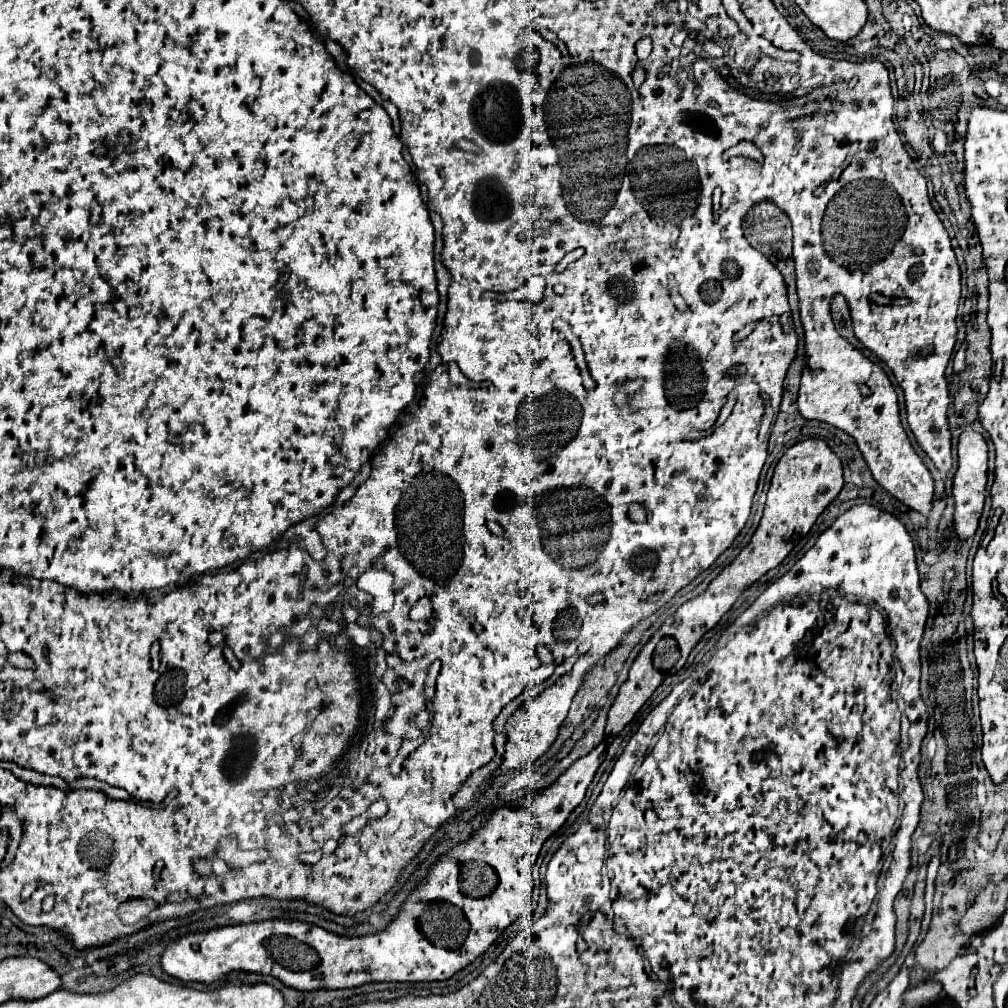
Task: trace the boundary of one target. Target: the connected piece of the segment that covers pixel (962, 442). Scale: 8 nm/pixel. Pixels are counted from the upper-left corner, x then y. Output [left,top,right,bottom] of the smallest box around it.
[953,430,989,540]

